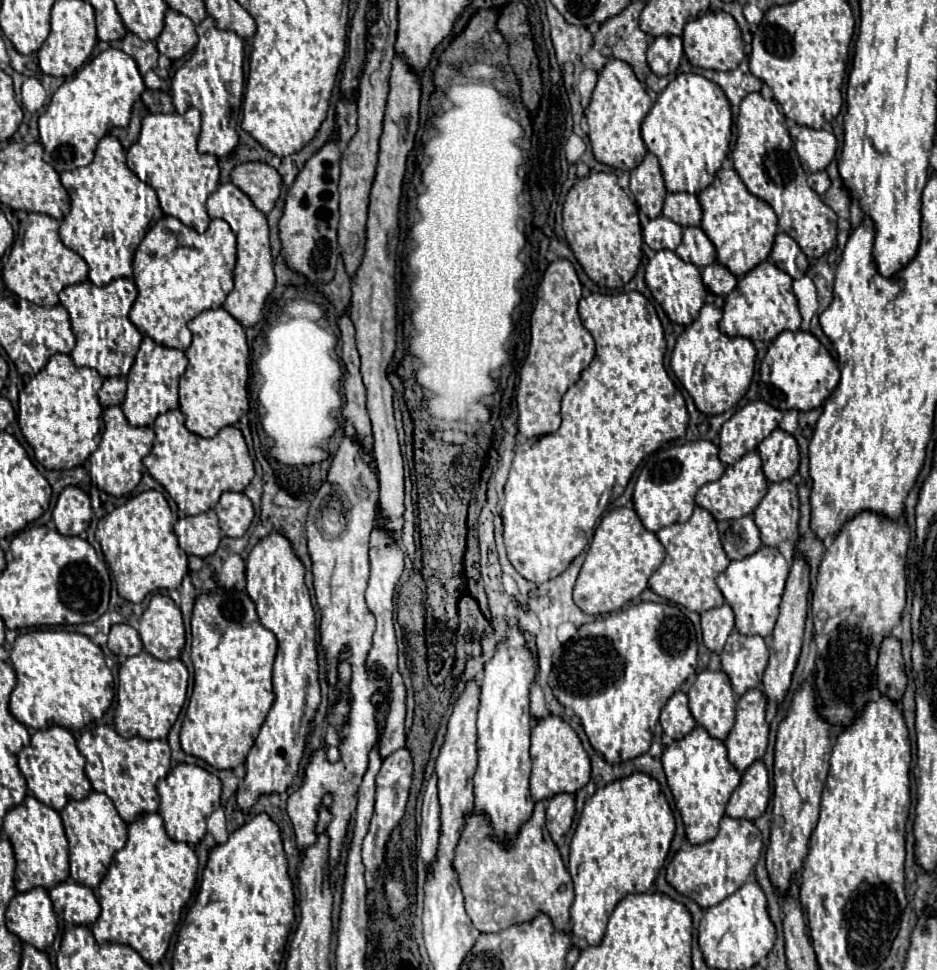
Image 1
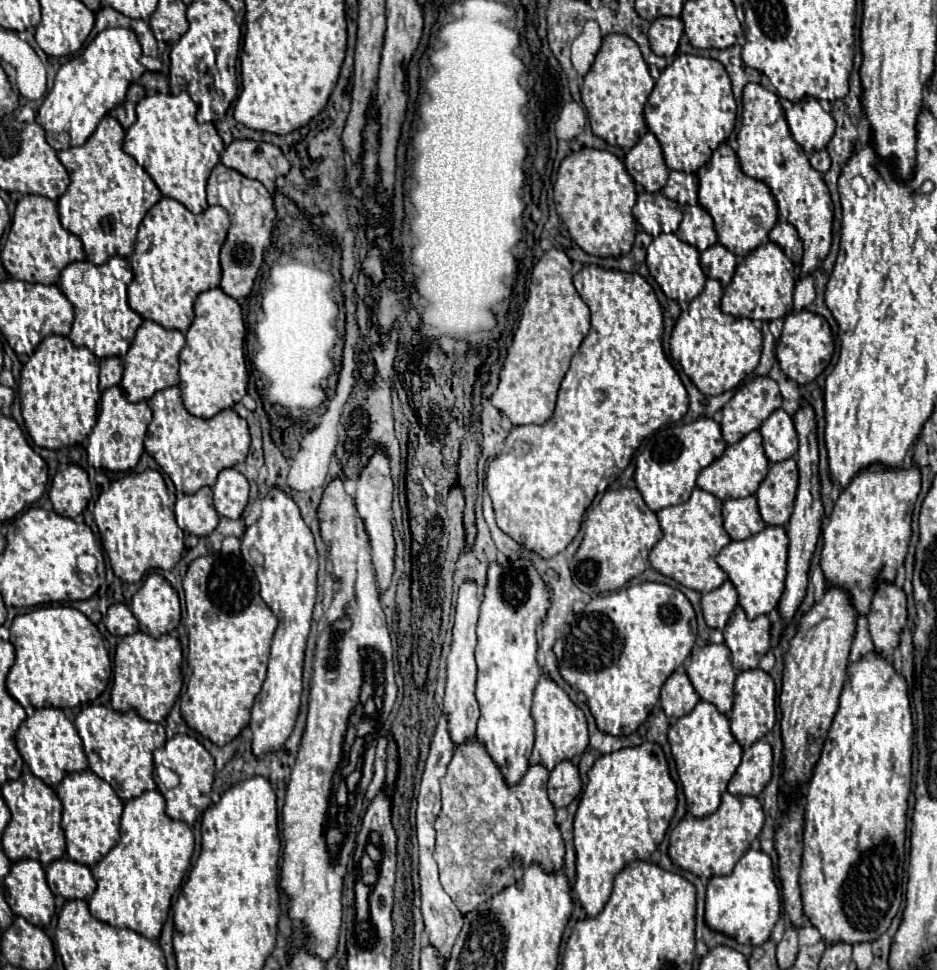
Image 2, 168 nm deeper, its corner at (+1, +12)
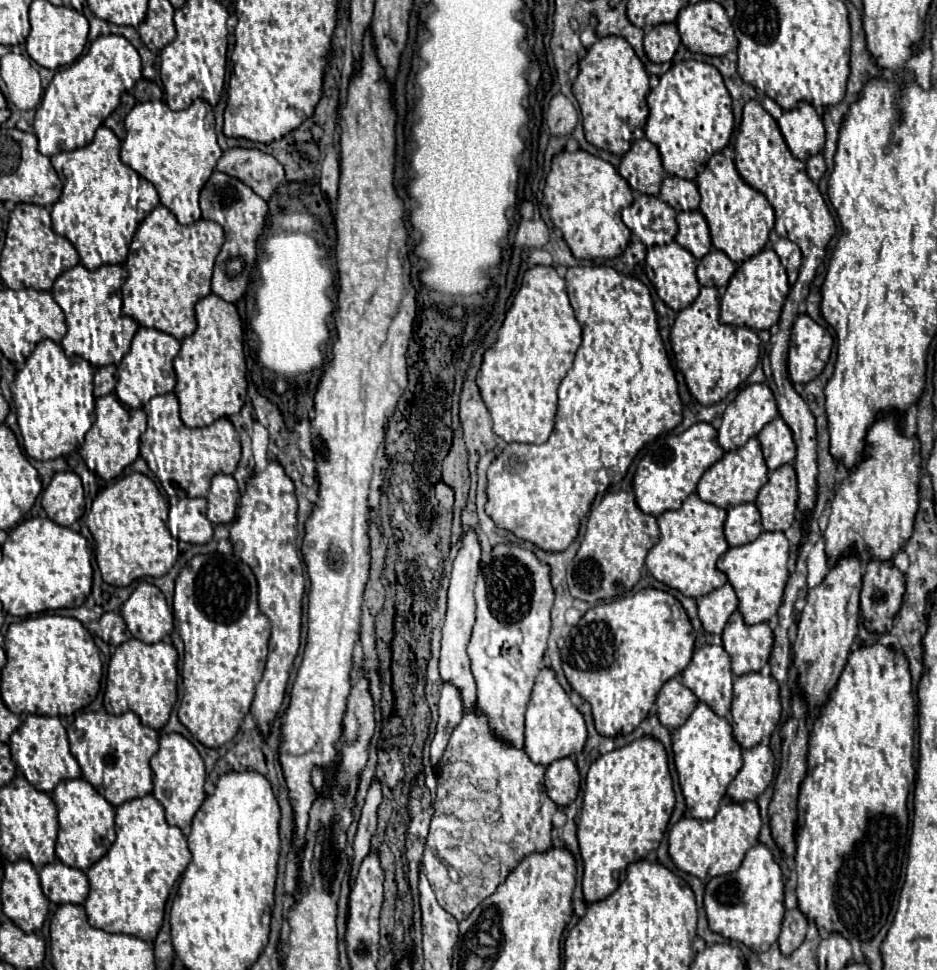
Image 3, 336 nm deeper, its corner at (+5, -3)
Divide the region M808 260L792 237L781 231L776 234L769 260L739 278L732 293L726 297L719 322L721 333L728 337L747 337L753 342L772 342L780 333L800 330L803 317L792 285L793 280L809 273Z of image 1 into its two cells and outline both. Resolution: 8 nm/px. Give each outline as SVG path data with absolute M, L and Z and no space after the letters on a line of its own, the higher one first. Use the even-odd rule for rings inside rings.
M784 232L776 234L769 261L778 269L788 273L793 280L798 280L809 273L809 258L802 248Z
M769 260L737 280L732 293L725 299L719 328L728 337L747 337L760 342L772 342L780 333L798 331L802 324L798 301L792 290L793 279Z

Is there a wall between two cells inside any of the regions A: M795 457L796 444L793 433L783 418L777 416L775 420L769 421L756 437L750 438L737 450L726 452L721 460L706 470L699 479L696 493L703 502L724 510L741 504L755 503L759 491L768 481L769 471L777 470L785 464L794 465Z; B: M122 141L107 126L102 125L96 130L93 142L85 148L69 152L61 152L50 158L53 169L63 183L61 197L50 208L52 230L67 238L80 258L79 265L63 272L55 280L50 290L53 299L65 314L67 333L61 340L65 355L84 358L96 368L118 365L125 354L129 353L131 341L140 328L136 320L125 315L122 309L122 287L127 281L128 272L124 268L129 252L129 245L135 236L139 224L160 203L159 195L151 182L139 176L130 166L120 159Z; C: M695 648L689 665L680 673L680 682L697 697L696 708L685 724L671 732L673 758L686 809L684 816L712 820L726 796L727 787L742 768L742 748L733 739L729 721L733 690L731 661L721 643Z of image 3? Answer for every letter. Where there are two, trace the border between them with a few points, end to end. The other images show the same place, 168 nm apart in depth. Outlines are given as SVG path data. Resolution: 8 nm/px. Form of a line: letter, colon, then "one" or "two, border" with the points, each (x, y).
A: two, border (756, 437), (755, 439), (760, 446), (765, 465), (770, 470)
B: two, border (79, 263), (91, 270), (103, 263), (123, 265)
C: two, border (698, 703), (704, 703), (716, 715), (728, 719)

